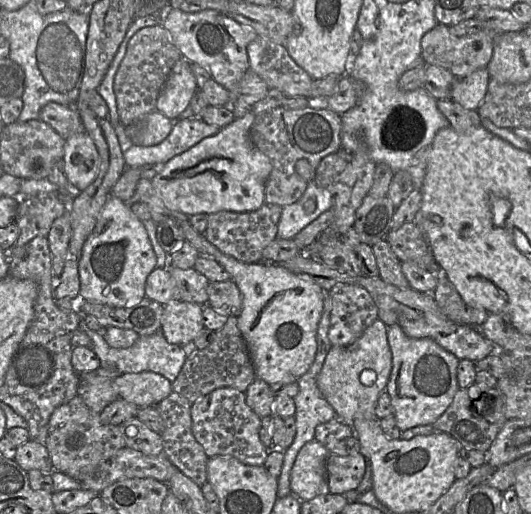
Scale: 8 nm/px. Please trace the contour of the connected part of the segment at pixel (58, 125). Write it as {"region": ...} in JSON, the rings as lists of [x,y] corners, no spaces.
{"region":[[[50,102],[41,109],[39,120],[47,123],[64,139],[86,131],[78,111],[73,106]]]}

